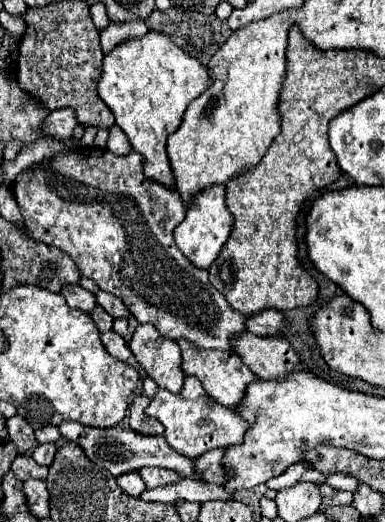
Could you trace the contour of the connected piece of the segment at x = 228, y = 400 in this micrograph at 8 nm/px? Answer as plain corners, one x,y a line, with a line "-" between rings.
179,339
177,345
181,347
181,353
183,353
183,371
185,375
193,375
197,377
205,391
221,405
225,407
231,407
235,409
235,405
243,399
245,395
245,387
247,383
255,381
257,377
249,371
249,367
245,367
245,363
239,359
237,353
233,351
205,351
201,347
193,347
193,343
185,341
185,339

